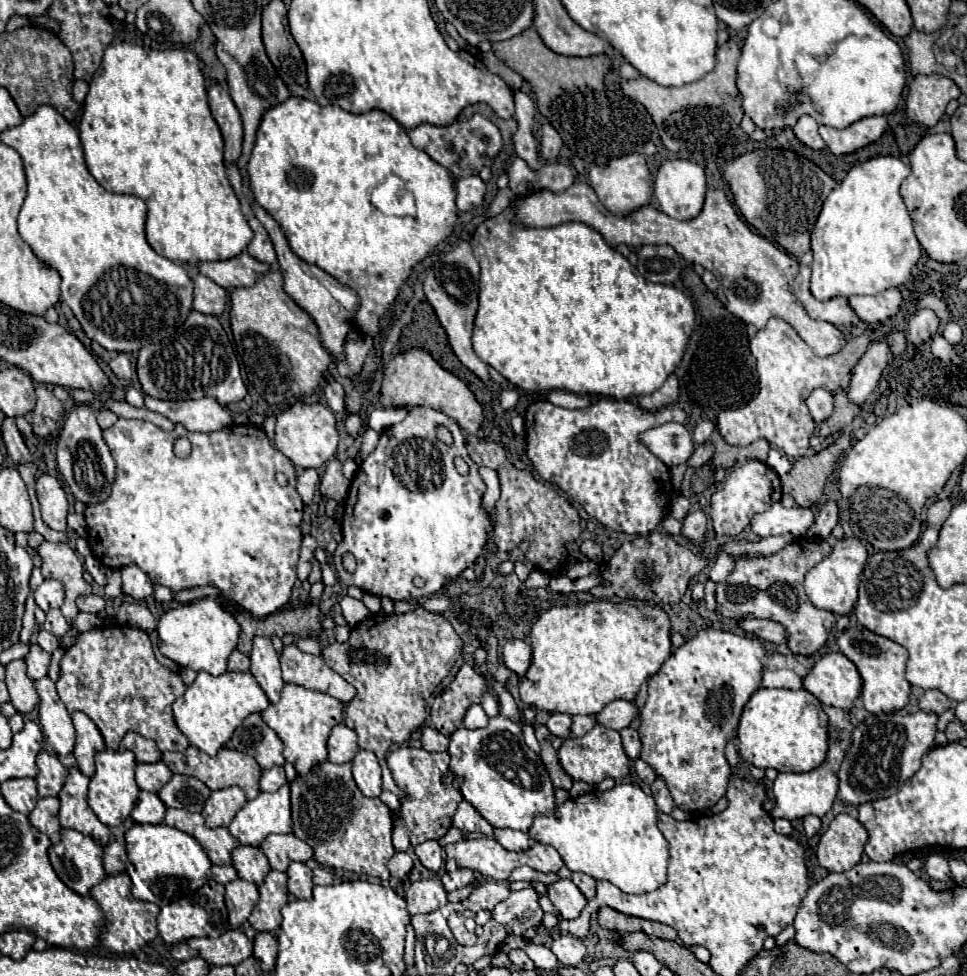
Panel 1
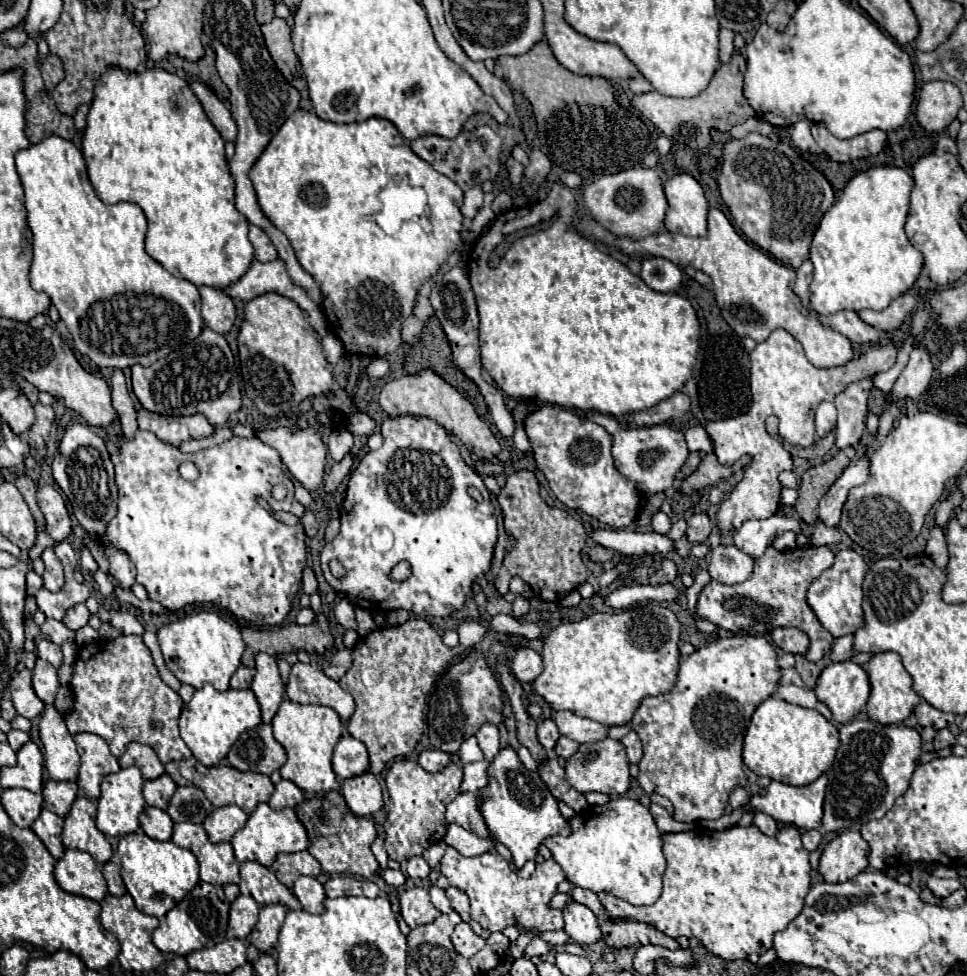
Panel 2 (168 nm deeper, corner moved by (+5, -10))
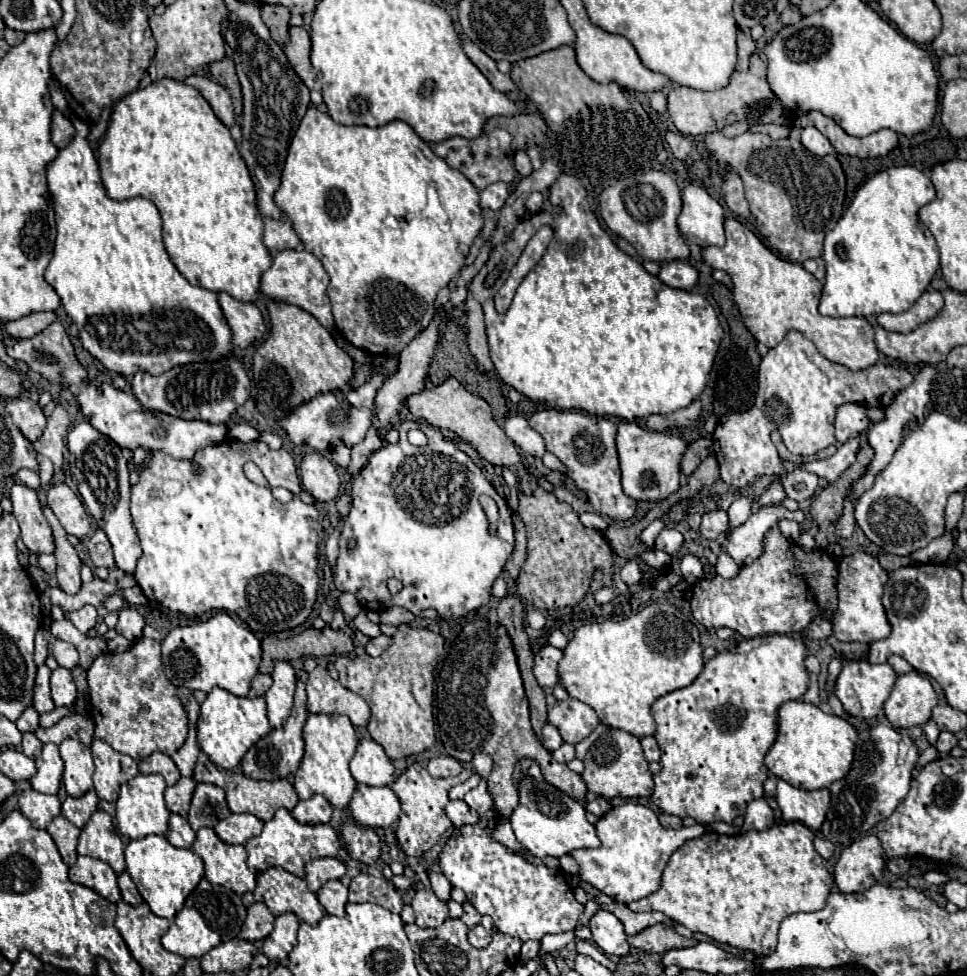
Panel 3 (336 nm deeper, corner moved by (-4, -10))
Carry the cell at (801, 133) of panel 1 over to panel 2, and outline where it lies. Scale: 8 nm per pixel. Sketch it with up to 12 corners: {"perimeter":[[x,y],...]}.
{"perimeter":[[810,120],[792,124],[790,138],[802,152],[818,154]]}

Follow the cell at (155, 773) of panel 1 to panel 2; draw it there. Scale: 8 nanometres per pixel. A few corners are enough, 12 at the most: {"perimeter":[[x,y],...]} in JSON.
{"perimeter":[[168,774],[144,784],[146,804],[166,810],[178,786]]}

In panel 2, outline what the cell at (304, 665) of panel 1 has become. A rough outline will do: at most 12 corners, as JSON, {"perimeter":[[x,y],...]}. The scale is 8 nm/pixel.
{"perimeter":[[296,662],[286,694],[348,720],[354,698],[320,666]]}

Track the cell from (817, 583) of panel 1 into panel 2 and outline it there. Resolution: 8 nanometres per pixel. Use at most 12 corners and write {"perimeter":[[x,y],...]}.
{"perimeter":[[852,548],[808,590],[808,604],[834,636],[864,626],[864,558]]}

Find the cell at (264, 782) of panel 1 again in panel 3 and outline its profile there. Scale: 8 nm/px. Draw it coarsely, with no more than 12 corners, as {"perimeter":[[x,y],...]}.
{"perimeter":[[313,794],[291,814],[303,824],[327,824],[331,804]]}

